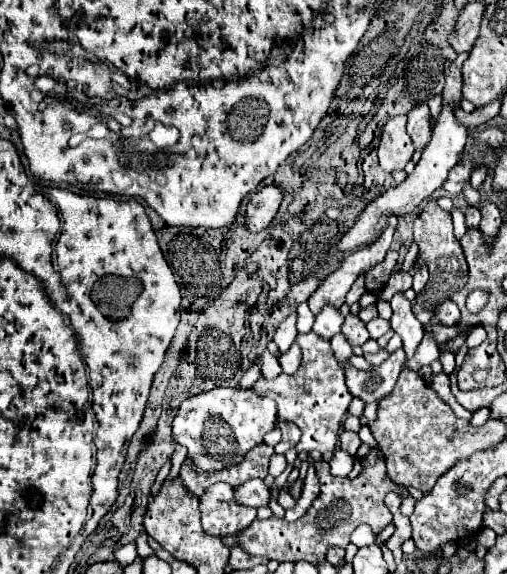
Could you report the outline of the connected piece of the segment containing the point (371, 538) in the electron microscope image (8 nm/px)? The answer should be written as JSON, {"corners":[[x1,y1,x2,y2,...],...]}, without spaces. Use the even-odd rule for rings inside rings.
{"corners":[[361,524,361,526,357,526,355,532,351,534,351,544,355,544,357,548,361,548,361,546,375,544,375,538,377,538,377,534,375,534,371,528,367,528,365,524]]}

